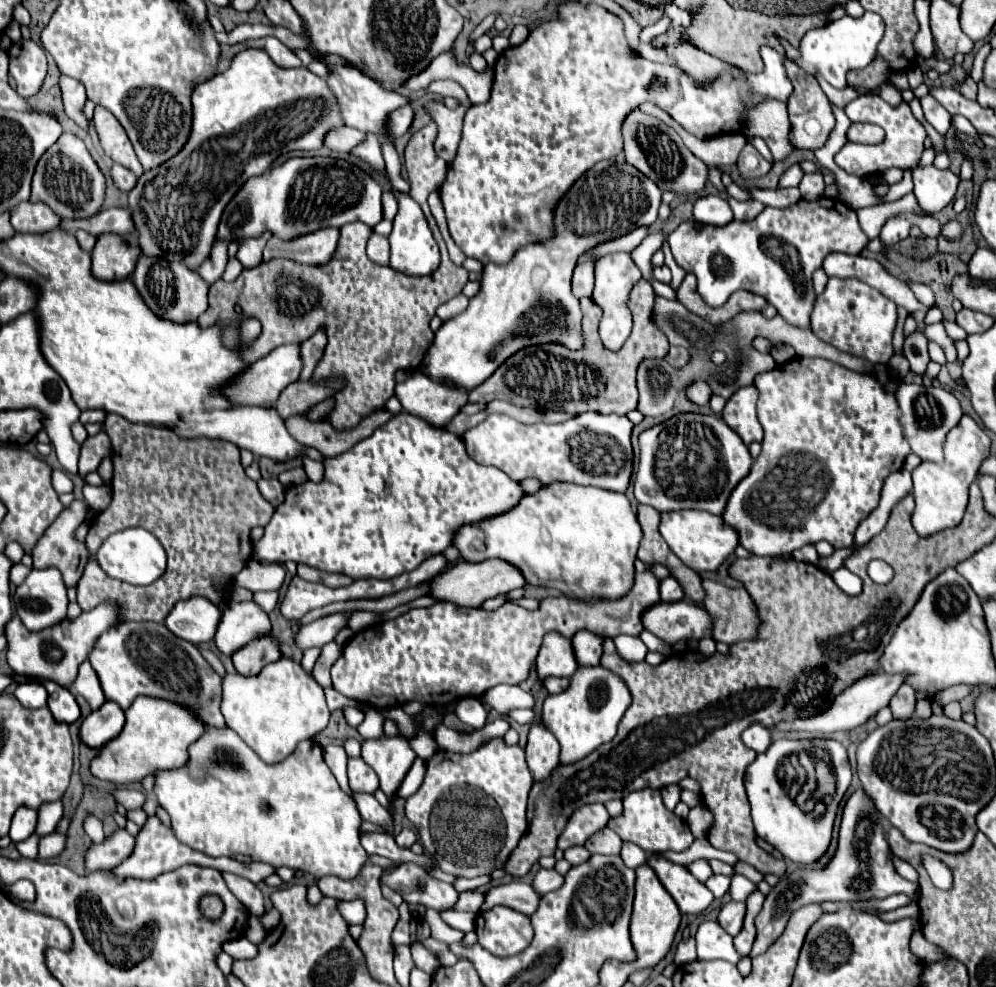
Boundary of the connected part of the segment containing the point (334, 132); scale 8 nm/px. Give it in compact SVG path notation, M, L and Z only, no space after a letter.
M341 127L341 129L331 129L325 137L325 145L333 151L351 151L357 143L361 143L361 139L365 139L365 133L351 129L351 127Z

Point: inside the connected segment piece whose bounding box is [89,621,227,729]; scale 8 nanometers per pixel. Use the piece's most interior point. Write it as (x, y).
(145, 658)

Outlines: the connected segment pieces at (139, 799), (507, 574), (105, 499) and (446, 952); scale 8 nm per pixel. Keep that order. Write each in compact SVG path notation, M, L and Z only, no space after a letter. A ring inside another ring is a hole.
M119 789L113 793L113 797L127 809L143 809L145 803L145 795L141 791L133 791L133 789Z
M487 559L481 563L461 561L461 563L441 571L441 573L437 573L429 583L427 595L437 599L437 601L453 603L457 607L479 607L483 601L487 601L499 593L507 593L511 589L523 587L523 585L525 585L523 575L513 565L509 565L507 561L501 561L501 559Z
M85 485L83 487L83 495L89 507L93 507L95 511L103 511L109 501L111 501L111 489L109 485Z
M429 937L422 941L422 944L426 949L437 955L441 966L451 966L458 961L456 955L450 950L448 945L443 944L443 942Z

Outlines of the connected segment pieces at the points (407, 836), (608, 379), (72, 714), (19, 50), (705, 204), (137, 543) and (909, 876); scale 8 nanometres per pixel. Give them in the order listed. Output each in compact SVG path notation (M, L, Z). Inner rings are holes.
M403 829L399 835L395 835L395 841L397 841L397 845L399 845L399 847L409 849L409 847L411 847L411 845L417 841L417 837L415 837L415 833L413 833L413 831Z
M641 279L629 297L629 309L633 313L633 331L617 353L601 345L597 325L601 321L601 307L589 299L581 299L583 311L583 331L585 345L583 349L571 351L565 345L531 345L517 351L509 357L483 385L469 393L471 403L489 403L493 399L505 399L519 407L533 407L541 411L563 411L569 415L581 415L585 411L597 411L603 415L617 413L627 415L637 409L637 387L635 387L635 369L643 359L664 358L670 345L667 337L653 323L653 289ZM589 371L595 381L589 381Z
M14 673L11 677L16 683L37 682L45 685L45 689L49 693L49 711L53 713L53 717L57 721L75 723L79 719L79 705L77 705L75 697L73 697L73 693L69 689L63 689L63 687L43 679L27 679L27 677L21 677L21 675Z
M19 39L9 47L9 73L17 83L17 93L21 97L31 97L39 91L45 73L47 57L45 51L31 39Z
M718 195L698 198L693 206L693 215L698 222L714 226L724 226L733 221L733 211L727 199Z
M129 527L107 539L95 555L99 567L113 579L131 583L131 585L151 585L157 577L165 573L165 549L163 545L143 527Z
M891 853L891 861L893 861L893 867L897 869L897 873L899 873L903 879L917 883L917 871L915 871L907 861L897 859L897 855L893 855L893 853Z

